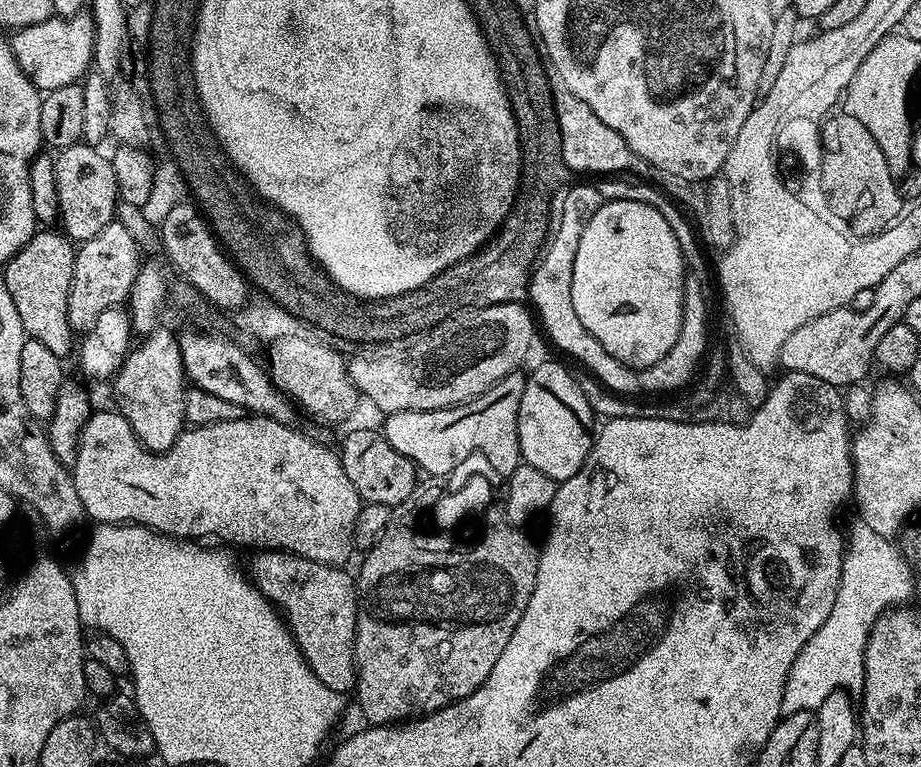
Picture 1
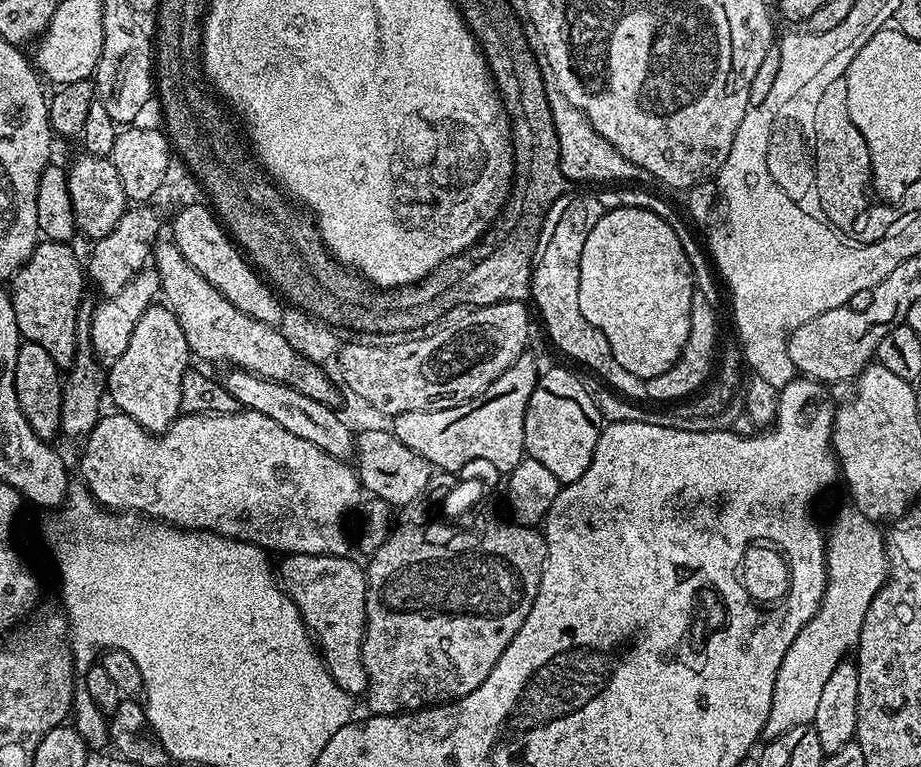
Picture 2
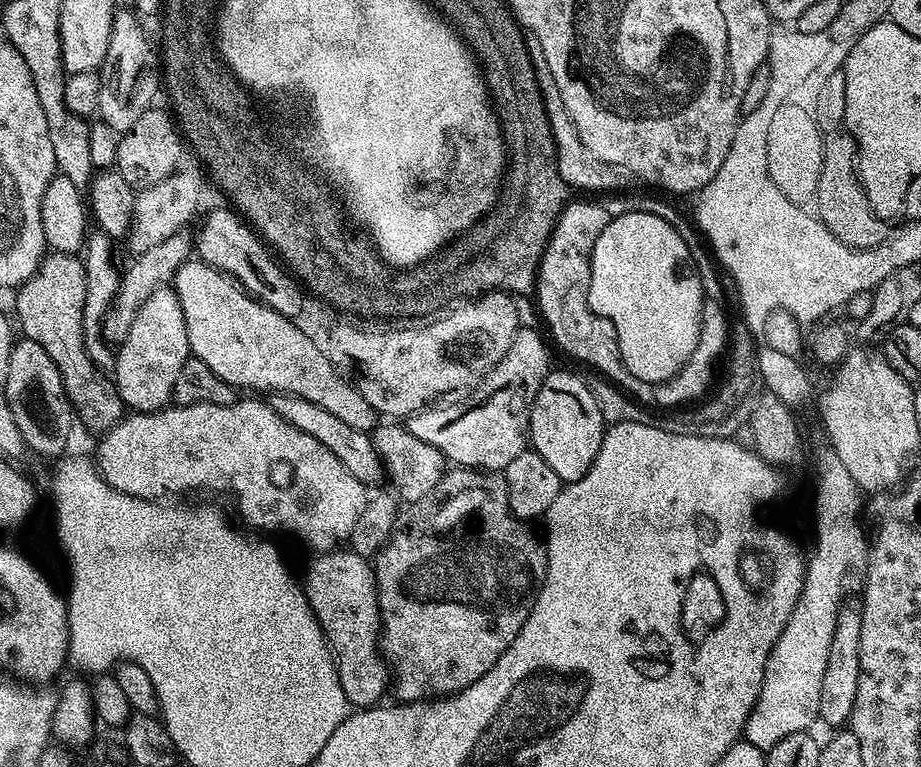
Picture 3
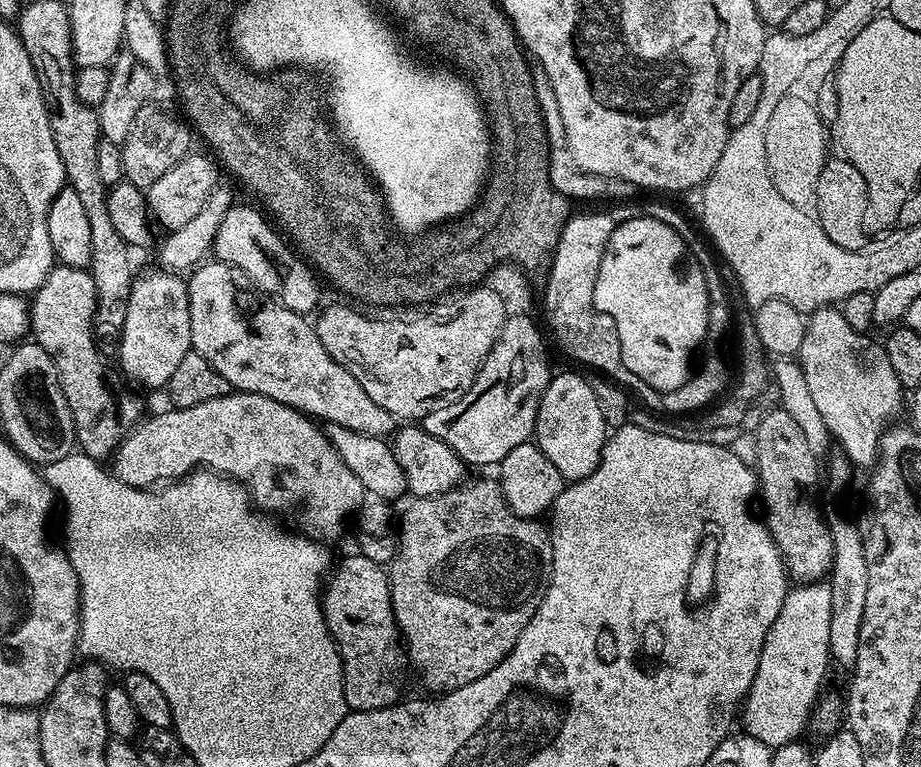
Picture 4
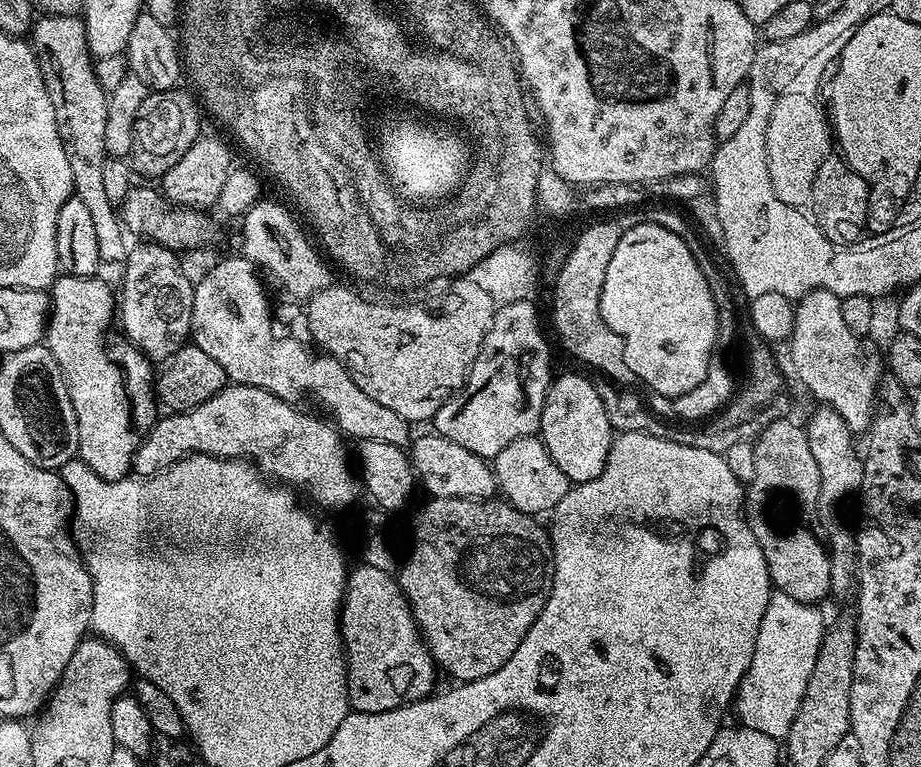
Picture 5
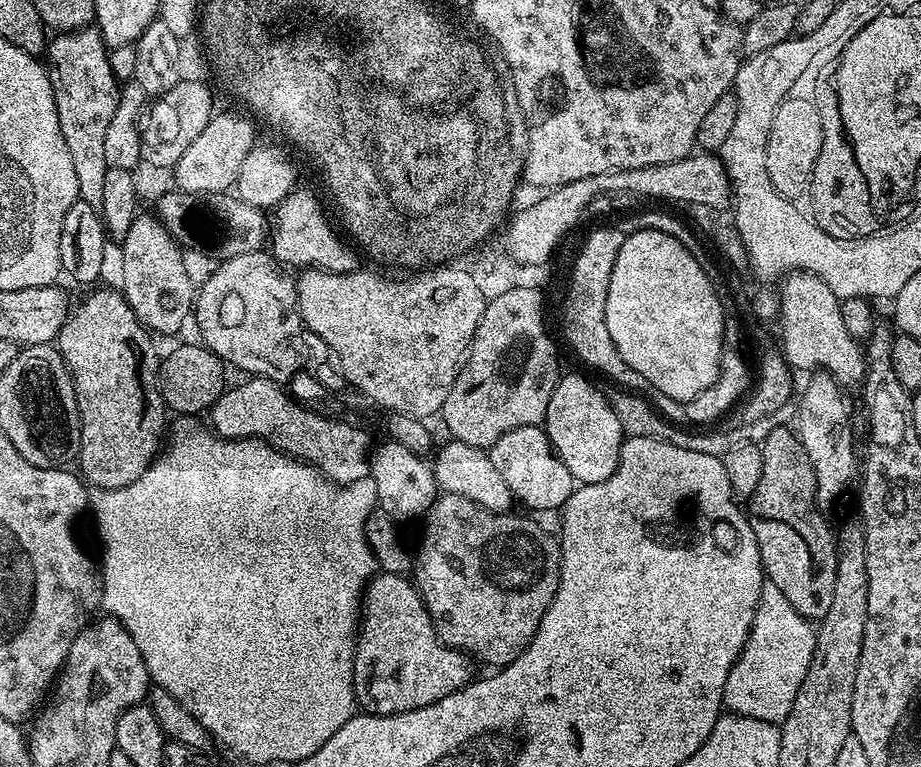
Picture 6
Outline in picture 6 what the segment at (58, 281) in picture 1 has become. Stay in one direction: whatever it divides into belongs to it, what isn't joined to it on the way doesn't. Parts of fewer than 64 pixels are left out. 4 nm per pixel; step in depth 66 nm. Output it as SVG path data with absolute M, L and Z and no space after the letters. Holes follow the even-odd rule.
M97 287L80 305L69 313L58 337L58 351L68 373L72 376L74 398L80 419L80 455L78 472L93 489L118 490L129 488L151 466L161 449L160 435L164 432L166 409L160 396L161 357L131 306L124 300L123 291Z

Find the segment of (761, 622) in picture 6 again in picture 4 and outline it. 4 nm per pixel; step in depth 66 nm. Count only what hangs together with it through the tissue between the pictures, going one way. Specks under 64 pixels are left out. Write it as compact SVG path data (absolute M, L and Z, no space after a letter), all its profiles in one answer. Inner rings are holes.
M813 582L793 587L782 602L782 610L778 610L778 618L774 618L774 626L766 634L762 658L758 658L758 674L754 674L754 682L750 682L748 695L742 701L743 731L747 735L758 738L758 742L773 750L803 737L800 735L803 734L804 727L809 727L812 709L816 707L816 701L822 692L820 687L824 684L824 675L830 669L829 642L830 590L827 583Z

